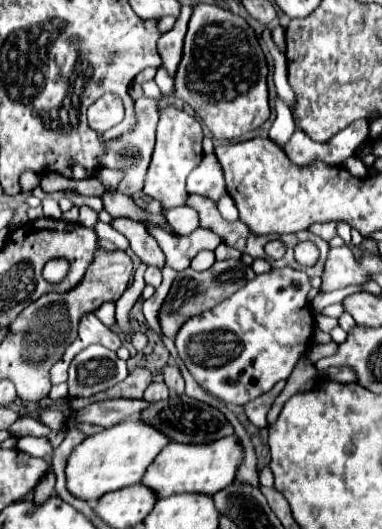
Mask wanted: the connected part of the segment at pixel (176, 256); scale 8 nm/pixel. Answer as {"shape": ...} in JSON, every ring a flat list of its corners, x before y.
{"shape":[[147,228,149,234,159,242,163,254,167,256,167,266,176,271,190,267,192,259,201,251,208,249,207,244,214,244,214,250,221,239,211,230,198,228,186,236,178,236,165,232,163,228]]}

